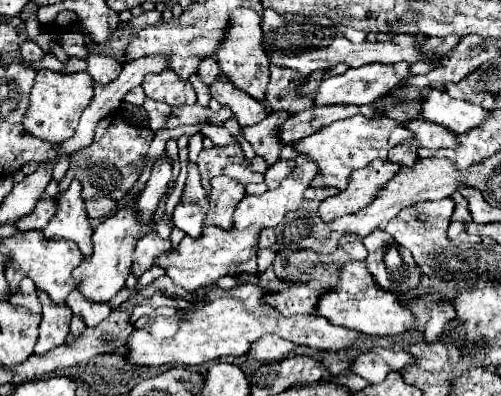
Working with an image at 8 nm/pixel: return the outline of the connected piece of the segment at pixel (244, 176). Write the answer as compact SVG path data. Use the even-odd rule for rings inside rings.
M231 164L224 169L223 174L242 182L244 185L264 182L264 174L252 172L245 165Z

